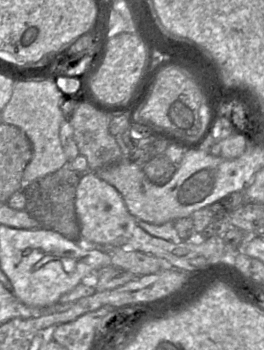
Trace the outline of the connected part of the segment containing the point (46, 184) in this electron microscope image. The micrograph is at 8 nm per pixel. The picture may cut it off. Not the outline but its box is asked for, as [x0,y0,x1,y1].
[22,166,83,240]

